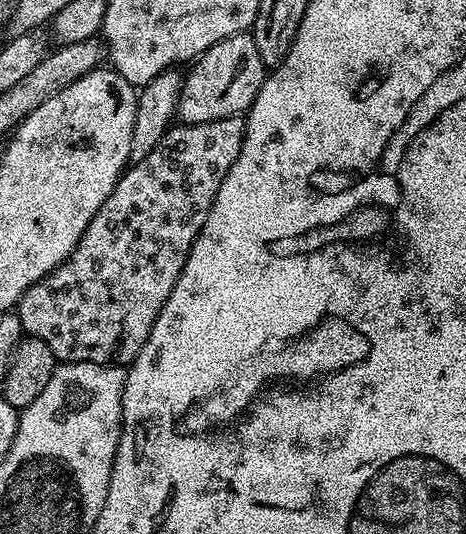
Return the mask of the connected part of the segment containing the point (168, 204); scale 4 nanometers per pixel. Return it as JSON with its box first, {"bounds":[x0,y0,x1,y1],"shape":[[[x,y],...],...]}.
{"bounds":[16,115,245,364],"shape":[[[236,115],[224,117],[220,121],[171,126],[170,130],[164,133],[164,137],[160,137],[156,149],[152,149],[152,153],[148,153],[148,157],[144,157],[144,161],[127,166],[126,170],[122,172],[122,176],[118,178],[114,191],[108,197],[108,201],[104,201],[104,205],[100,205],[96,217],[92,217],[88,229],[80,237],[74,252],[56,270],[51,271],[50,274],[43,277],[36,285],[32,285],[22,294],[16,313],[22,322],[23,332],[29,338],[44,341],[48,345],[48,349],[52,349],[52,353],[58,363],[130,364],[140,353],[140,349],[144,349],[144,341],[148,341],[148,333],[152,333],[152,325],[156,321],[160,309],[164,309],[164,305],[168,301],[168,297],[172,293],[172,289],[188,261],[188,253],[192,249],[196,237],[202,232],[204,221],[208,221],[208,213],[212,209],[212,201],[216,197],[216,193],[220,189],[228,169],[232,169],[232,165],[240,153],[245,132],[245,118]]]}

